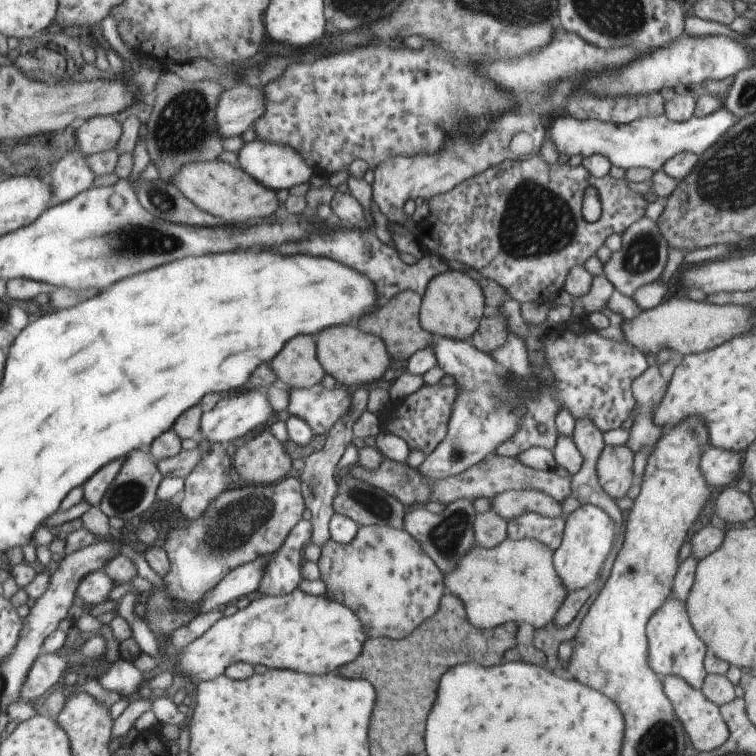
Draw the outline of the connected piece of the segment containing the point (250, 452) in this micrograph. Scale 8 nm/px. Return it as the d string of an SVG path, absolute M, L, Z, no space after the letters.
M270 428L234 450L234 468L252 485L274 484L290 472L291 458Z

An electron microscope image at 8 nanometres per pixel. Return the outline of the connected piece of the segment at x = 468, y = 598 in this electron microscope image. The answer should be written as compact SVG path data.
M534 537L507 538L491 549L476 544L463 555L452 573L444 575L443 581L447 592L462 599L470 624L482 630L506 623L521 626L525 622L543 629L554 622L568 594L555 571L553 550Z

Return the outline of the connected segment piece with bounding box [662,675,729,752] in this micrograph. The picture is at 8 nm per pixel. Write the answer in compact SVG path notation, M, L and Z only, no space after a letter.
M666 675L662 678L663 691L672 703L675 715L681 722L685 734L692 741L696 750L711 751L722 746L729 737L729 728L722 718L719 706L708 700L701 690L692 688L683 678L676 675Z

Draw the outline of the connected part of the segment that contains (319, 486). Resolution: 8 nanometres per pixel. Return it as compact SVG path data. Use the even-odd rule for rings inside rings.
M360 387L352 389L352 403L350 403L349 411L346 411L346 414L333 424L333 427L329 430L323 448L304 458L305 466L298 474L298 479L301 482L301 496L305 502L305 507L308 508L308 512L310 512L310 544L314 543L316 546L322 547L323 544L328 542L328 539L331 538L329 533L329 522L336 514L333 502L338 494L339 487L339 485L336 484L338 478L334 476L334 470L336 470L336 466L338 466L338 462L340 462L340 458L342 458L346 446L352 443L354 438L352 426L354 426L356 420L364 414L369 393L370 392L364 389L360 389Z

